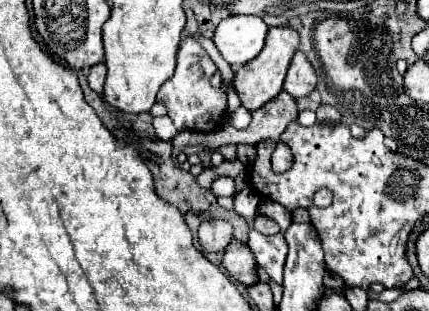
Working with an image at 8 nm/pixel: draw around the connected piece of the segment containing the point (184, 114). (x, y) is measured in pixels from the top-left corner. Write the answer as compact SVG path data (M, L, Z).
M183 37L179 41L175 75L159 89L157 101L165 103L169 111L167 115L173 119L177 129L207 131L223 123L227 111L227 95L223 93L221 73L207 55L207 51L201 47L201 43L195 41L193 37Z

